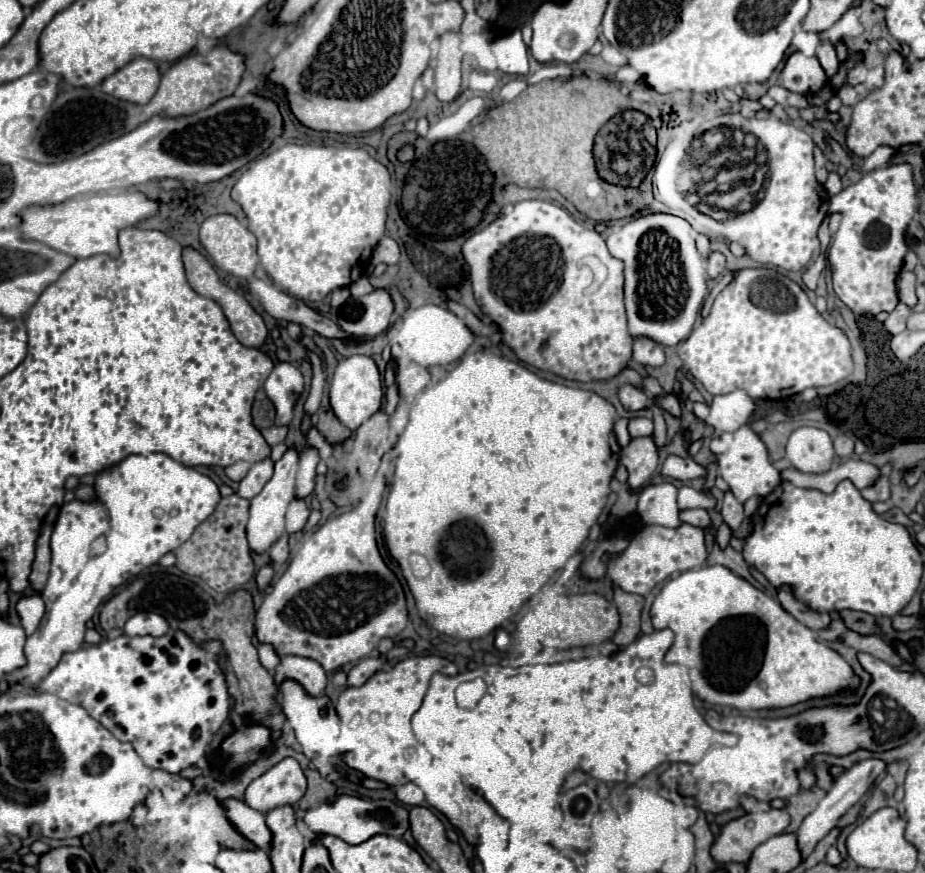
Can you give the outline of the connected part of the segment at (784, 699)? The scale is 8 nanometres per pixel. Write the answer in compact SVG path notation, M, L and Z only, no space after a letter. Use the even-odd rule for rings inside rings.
M725 566L687 570L677 578L665 582L651 606L651 622L655 630L669 628L675 632L675 642L665 654L665 660L669 664L685 664L689 668L693 692L709 704L731 706L741 712L789 708L811 698L833 696L839 690L857 690L861 682L853 668L843 660L843 656L817 640L811 628L797 622L779 606L777 600L757 590ZM743 672L755 672L745 688Z

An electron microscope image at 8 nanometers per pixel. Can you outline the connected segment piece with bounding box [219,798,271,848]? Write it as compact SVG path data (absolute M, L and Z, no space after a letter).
M227 798L219 800L219 804L225 810L225 818L229 824L249 842L253 842L259 848L267 848L271 842L271 832L265 826L265 814L257 812L253 808L247 808L245 802L237 798Z

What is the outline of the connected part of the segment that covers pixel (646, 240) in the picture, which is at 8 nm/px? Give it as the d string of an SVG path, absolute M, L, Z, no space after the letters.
M645 214L607 236L609 252L625 264L625 310L631 336L647 336L661 346L683 342L697 322L707 296L705 260L697 252L693 228L673 214Z

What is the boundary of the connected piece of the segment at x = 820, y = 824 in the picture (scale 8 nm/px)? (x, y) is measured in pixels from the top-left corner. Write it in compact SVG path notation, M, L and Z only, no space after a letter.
M867 758L867 760L859 762L859 764L855 764L851 770L847 770L843 776L839 776L839 778L835 780L833 788L825 794L825 798L817 804L817 808L803 820L803 824L801 824L799 832L797 832L797 836L799 836L799 848L801 848L803 856L807 856L807 854L815 848L815 844L817 844L829 830L835 828L837 820L839 820L853 804L857 804L857 802L867 794L867 790L873 786L875 778L877 778L885 768L887 768L887 764L885 764L883 760L879 760L879 758Z

